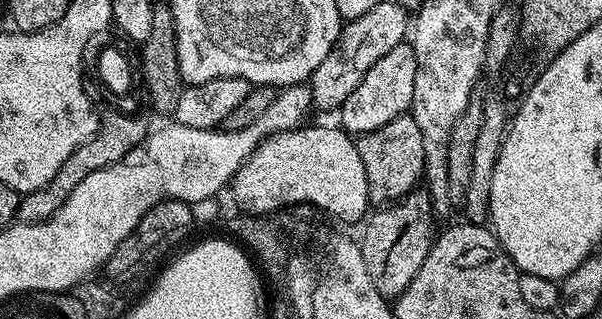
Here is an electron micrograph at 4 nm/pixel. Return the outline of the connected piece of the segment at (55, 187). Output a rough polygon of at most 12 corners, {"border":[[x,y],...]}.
{"border":[[123,113],[65,159],[51,182],[20,200],[18,220],[48,221],[85,175],[120,161],[149,125]]}

